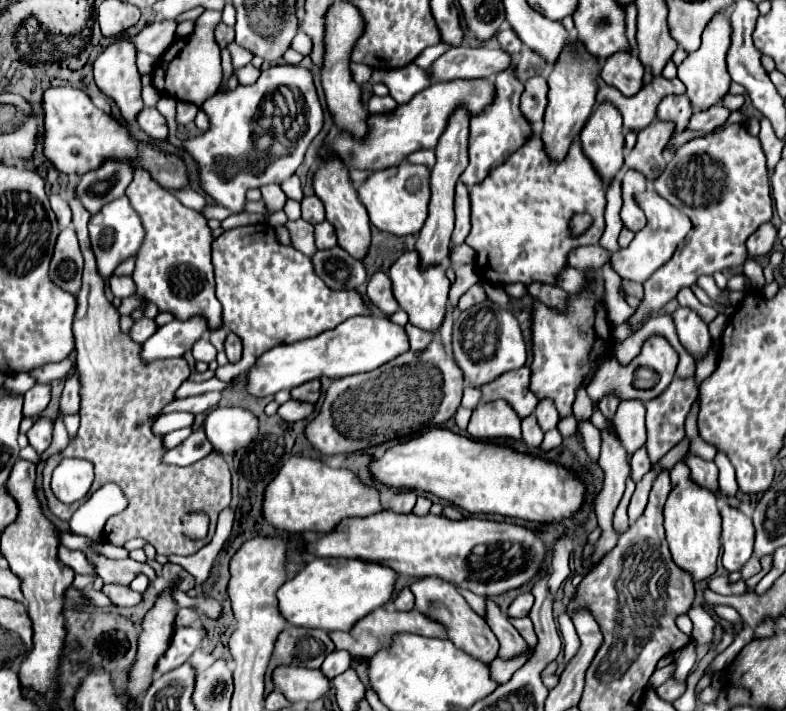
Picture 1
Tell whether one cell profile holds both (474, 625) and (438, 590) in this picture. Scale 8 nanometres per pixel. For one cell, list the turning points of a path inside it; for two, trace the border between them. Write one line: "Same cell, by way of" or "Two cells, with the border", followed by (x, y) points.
Same cell, by way of (454, 611)

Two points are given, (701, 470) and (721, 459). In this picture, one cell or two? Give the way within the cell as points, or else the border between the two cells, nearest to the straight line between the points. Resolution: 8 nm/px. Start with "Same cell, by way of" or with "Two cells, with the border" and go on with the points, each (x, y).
Two cells, with the border (713, 461), (716, 464), (716, 467), (718, 467), (718, 483), (721, 492), (723, 492), (723, 494), (726, 494), (727, 496), (736, 496)

